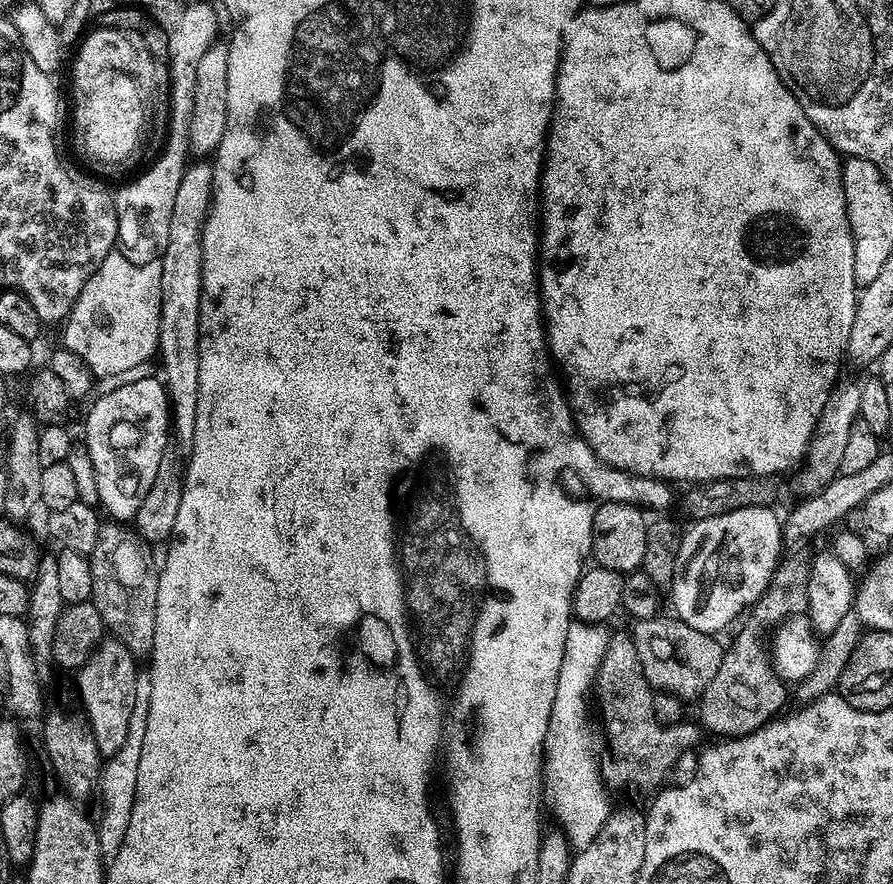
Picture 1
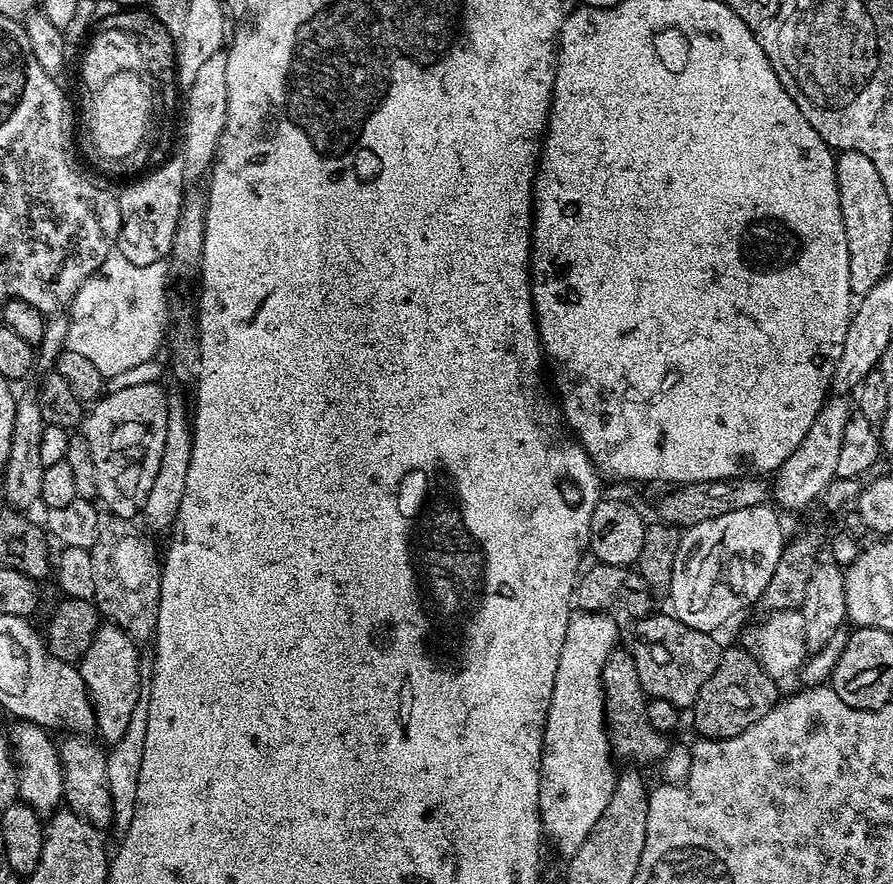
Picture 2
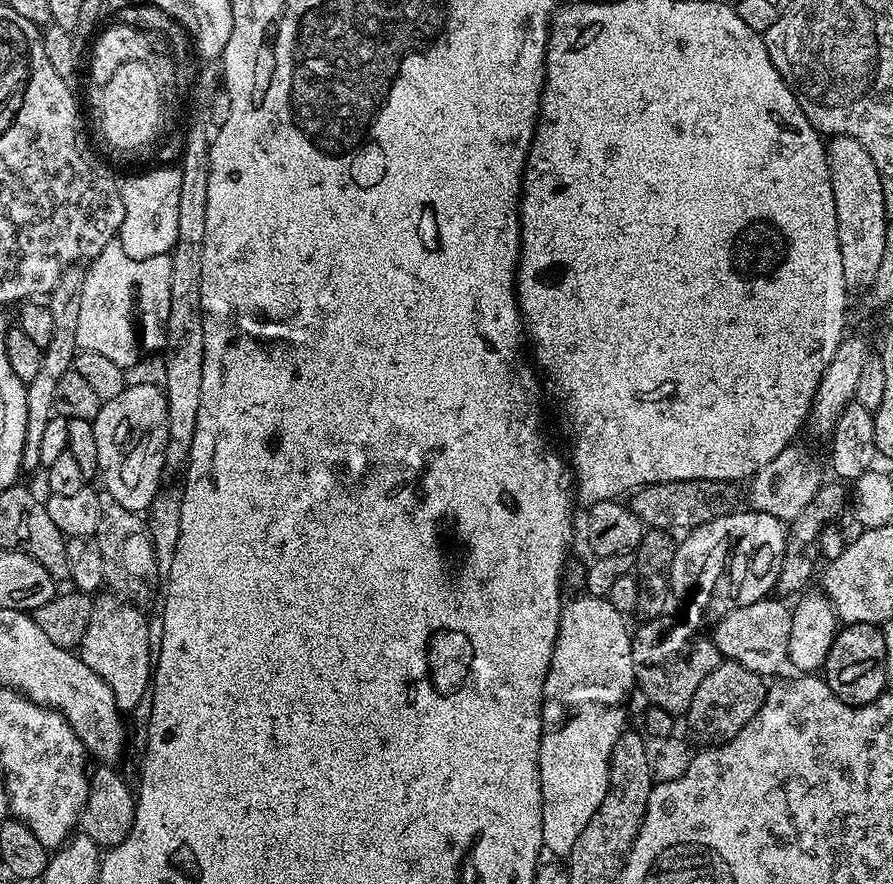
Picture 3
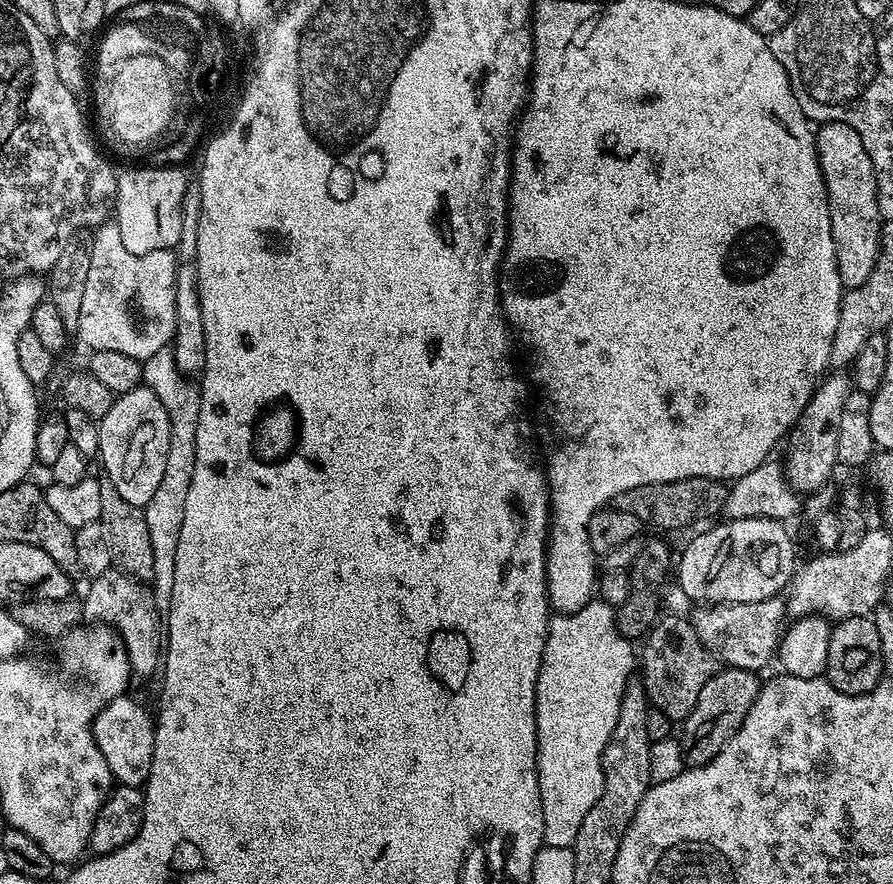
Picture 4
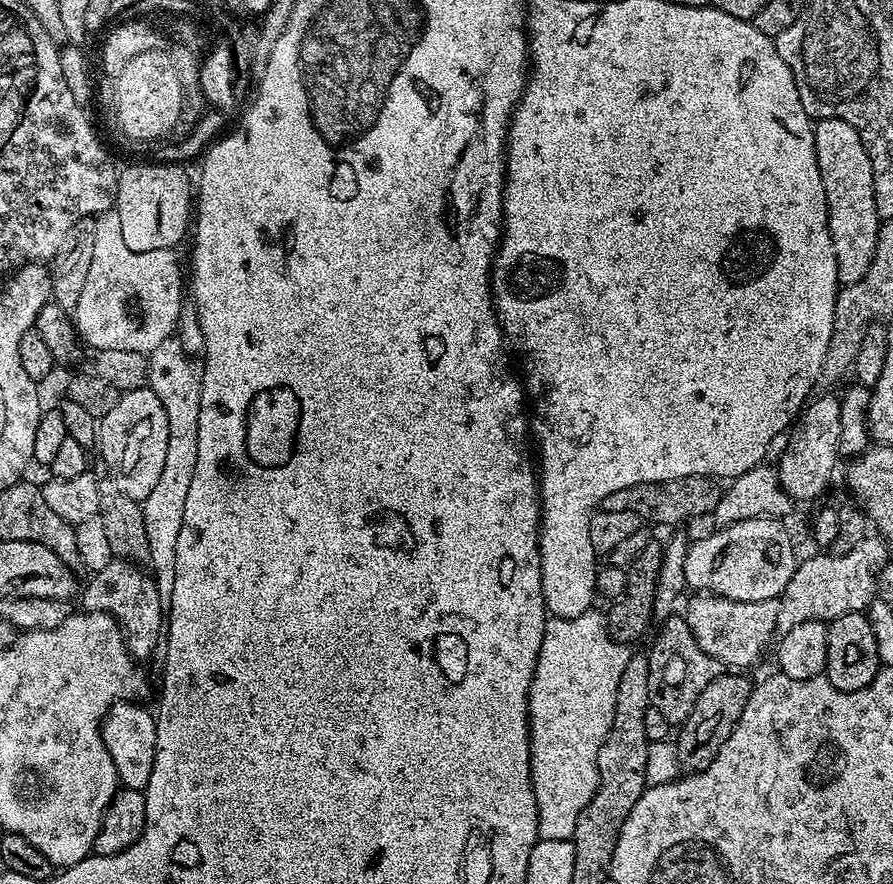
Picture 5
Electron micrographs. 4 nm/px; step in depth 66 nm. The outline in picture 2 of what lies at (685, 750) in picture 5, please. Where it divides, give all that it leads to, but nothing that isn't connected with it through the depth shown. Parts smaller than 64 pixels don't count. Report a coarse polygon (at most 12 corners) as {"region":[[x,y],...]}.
{"region":[[747,647],[723,649],[690,709],[705,740],[770,714],[777,681]]}

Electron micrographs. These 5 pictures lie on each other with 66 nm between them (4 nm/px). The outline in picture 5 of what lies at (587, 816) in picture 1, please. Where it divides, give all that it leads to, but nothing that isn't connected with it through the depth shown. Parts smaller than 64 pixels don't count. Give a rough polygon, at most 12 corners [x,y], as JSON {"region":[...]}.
{"region":[[603,611],[545,619],[528,691],[539,837],[571,840],[611,715],[552,737],[552,700],[618,698]]}

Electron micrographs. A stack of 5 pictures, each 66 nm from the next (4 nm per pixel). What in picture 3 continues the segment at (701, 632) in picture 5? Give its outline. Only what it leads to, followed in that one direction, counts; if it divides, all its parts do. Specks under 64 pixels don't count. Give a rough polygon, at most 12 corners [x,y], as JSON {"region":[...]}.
{"region":[[765,598],[711,625],[724,660],[785,667],[792,608]]}

